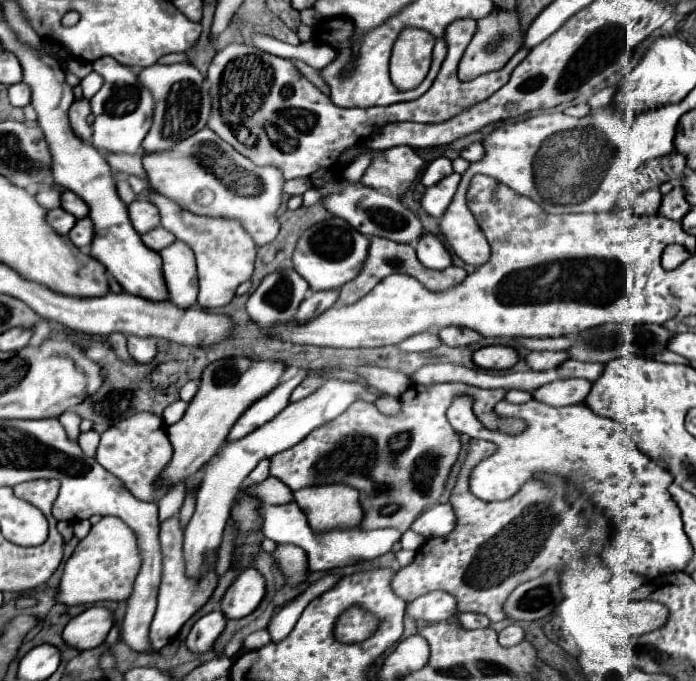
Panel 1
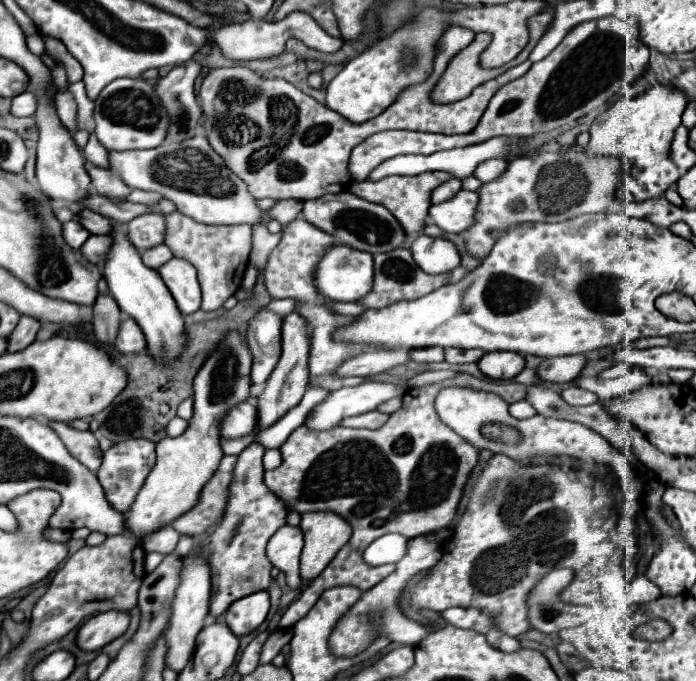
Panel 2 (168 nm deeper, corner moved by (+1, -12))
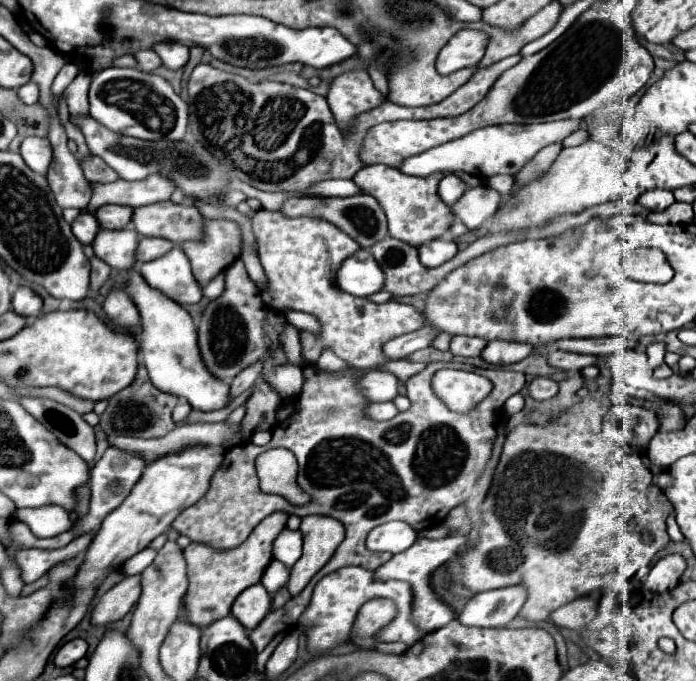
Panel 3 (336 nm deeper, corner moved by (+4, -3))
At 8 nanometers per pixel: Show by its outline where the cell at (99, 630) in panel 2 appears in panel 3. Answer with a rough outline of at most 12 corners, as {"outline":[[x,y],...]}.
{"outline":[[139,575],[97,599],[91,625],[123,619],[141,595]]}

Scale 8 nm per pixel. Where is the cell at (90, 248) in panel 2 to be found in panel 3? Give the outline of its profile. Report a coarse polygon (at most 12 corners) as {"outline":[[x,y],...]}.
{"outline":[[133,227],[101,229],[91,247],[115,271],[135,265]]}

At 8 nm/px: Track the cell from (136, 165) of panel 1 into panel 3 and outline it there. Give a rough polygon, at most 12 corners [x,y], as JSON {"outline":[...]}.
{"outline":[[83,71],[67,87],[71,115],[89,115],[91,75]]}

